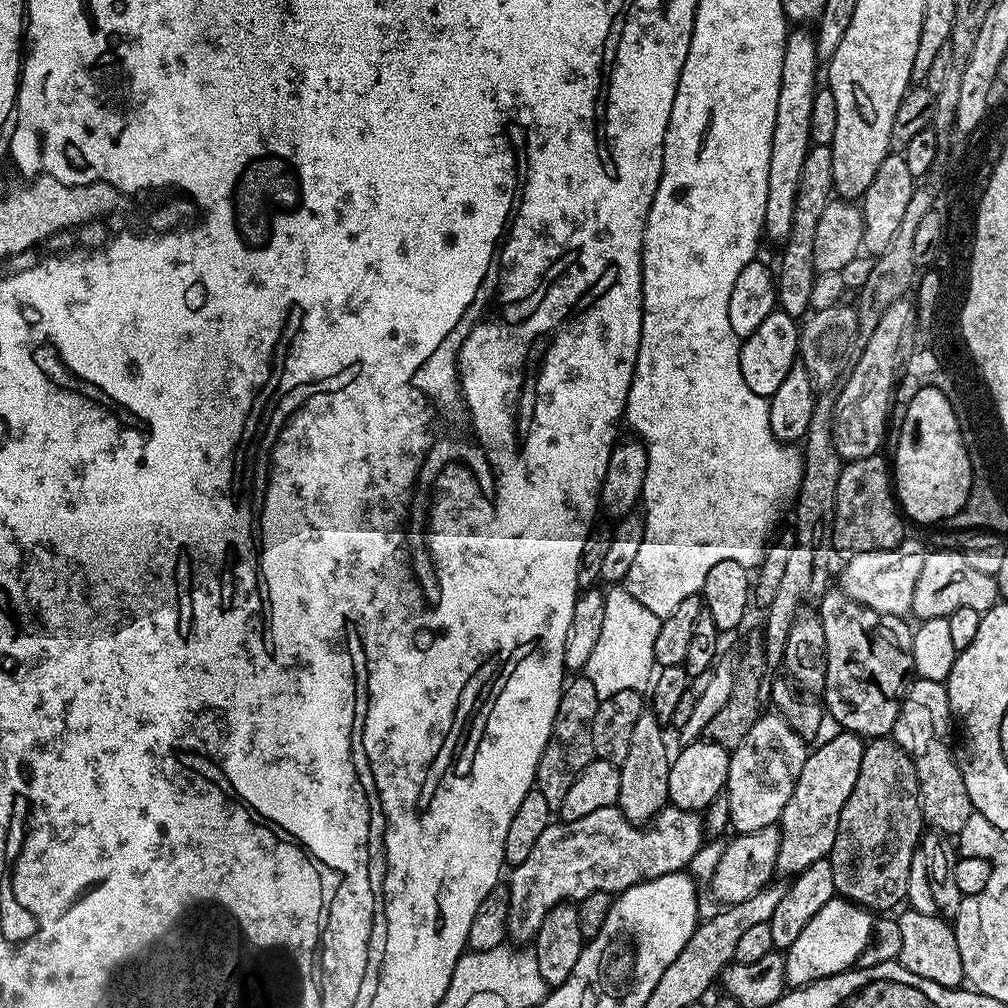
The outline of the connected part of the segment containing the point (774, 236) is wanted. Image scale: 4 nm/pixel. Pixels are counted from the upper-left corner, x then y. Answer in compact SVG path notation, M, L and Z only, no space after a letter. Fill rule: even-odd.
M796 30L784 42L782 58L782 82L778 94L778 110L774 118L774 138L770 150L767 195L762 207L762 232L770 239L783 242L790 234L790 222L794 214L794 194L798 188L798 178L802 174L802 162L812 144L810 138L810 110L814 102L818 84L814 82L818 61L816 42L804 30Z

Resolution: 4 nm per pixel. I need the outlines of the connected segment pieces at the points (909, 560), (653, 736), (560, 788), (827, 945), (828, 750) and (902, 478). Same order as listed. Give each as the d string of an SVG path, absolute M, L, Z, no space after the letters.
M905 538L900 545L890 550L874 550L873 552L858 552L847 557L844 573L840 576L839 587L846 593L848 599L861 604L872 614L894 616L904 614L911 609L914 598L914 586L922 574L926 548L916 540Z
M645 710L634 725L630 752L618 767L620 769L620 813L634 826L644 826L668 804L668 765L670 757L662 746L665 729L651 710Z
M583 674L573 675L564 685L552 733L546 742L546 750L542 750L542 758L538 762L534 785L535 791L540 792L542 798L546 798L546 806L550 806L553 810L560 809L562 802L566 802L570 786L574 786L578 774L582 774L582 770L586 770L586 766L590 766L595 757L591 727L601 699L598 690L594 690L594 682L590 682Z
M833 898L806 922L802 934L783 953L784 979L789 985L803 986L815 980L824 980L839 972L846 972L859 961L862 950L872 936L874 916L867 908L853 904L851 900Z
M842 730L838 737L809 751L808 761L802 766L802 774L798 774L798 782L790 794L790 802L786 802L778 821L780 845L776 855L777 873L795 878L802 870L806 870L806 866L825 859L831 852L834 838L838 834L838 818L842 814L842 806L846 806L846 798L850 798L850 790L854 790L854 782L858 782L858 770L865 747L865 741L856 733Z
M921 386L906 406L902 439L894 453L894 491L903 515L909 521L917 520L920 524L947 522L962 510L970 494L971 460L952 403L942 389Z

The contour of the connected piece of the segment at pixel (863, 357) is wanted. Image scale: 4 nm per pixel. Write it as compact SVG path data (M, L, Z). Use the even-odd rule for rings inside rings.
M908 298L895 300L890 307L878 318L877 325L872 332L867 333L864 349L844 384L844 389L839 389L836 398L836 421L834 421L834 442L838 446L840 455L845 461L866 458L877 455L884 447L884 433L888 430L888 410L892 407L894 389L898 383L898 377L907 362L907 356L911 352L916 332L917 309L913 301Z

